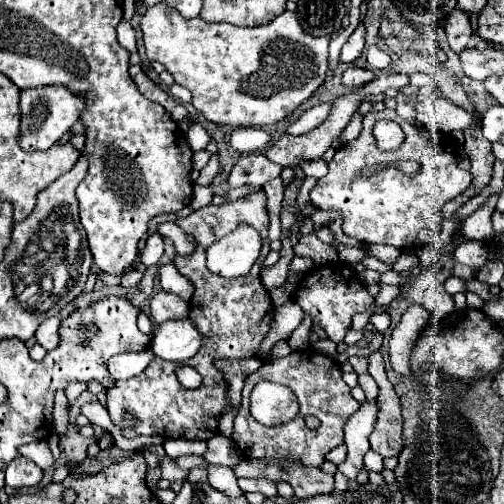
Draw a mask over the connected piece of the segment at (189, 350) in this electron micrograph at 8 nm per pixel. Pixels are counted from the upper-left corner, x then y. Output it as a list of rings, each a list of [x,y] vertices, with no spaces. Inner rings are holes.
[[[188,316],[182,320],[168,320],[164,324],[158,324],[154,328],[150,348],[156,356],[164,360],[184,362],[192,358],[202,344],[204,336]]]

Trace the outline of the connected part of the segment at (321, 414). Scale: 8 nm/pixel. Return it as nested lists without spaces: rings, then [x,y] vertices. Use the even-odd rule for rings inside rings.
[[[296,350],[284,358],[266,360],[254,374],[250,374],[246,378],[244,392],[242,392],[242,406],[234,418],[232,440],[238,444],[238,448],[242,450],[242,454],[246,458],[256,458],[256,460],[278,458],[278,460],[300,462],[300,464],[304,462],[304,466],[320,466],[324,462],[324,454],[328,450],[344,444],[342,428],[358,408],[360,408],[360,402],[356,402],[352,398],[350,388],[342,380],[342,370],[334,360],[330,360],[326,354],[320,354],[314,350],[306,350],[306,352]],[[260,380],[274,380],[278,384],[292,388],[292,392],[298,396],[298,402],[300,402],[300,414],[292,422],[268,428],[268,426],[260,426],[260,422],[256,422],[252,418],[252,414],[248,410],[250,392],[252,392],[254,384],[258,384]],[[308,414],[318,416],[318,420],[320,420],[318,430],[306,428],[304,418]]]

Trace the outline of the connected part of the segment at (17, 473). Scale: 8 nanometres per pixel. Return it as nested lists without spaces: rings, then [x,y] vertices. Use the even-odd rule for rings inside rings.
[[[16,458],[6,468],[6,484],[12,488],[24,488],[24,486],[36,486],[42,480],[42,468],[34,464],[28,458]]]

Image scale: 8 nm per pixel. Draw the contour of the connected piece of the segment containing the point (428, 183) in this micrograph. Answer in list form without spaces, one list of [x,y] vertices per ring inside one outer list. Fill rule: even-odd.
[[[396,110],[368,112],[364,116],[362,134],[338,148],[328,164],[328,174],[318,180],[310,192],[310,200],[320,210],[338,210],[346,236],[366,244],[390,244],[396,248],[426,246],[428,236],[440,236],[442,232],[442,206],[454,196],[462,194],[472,184],[472,174],[462,170],[456,162],[456,146],[448,134],[440,134],[434,140],[430,132],[424,132],[404,122]],[[376,120],[394,120],[402,126],[406,140],[396,152],[382,152],[374,144],[372,126]],[[400,160],[418,160],[422,164],[416,176],[406,176],[396,164]],[[364,168],[374,168],[370,176],[362,176]]]

